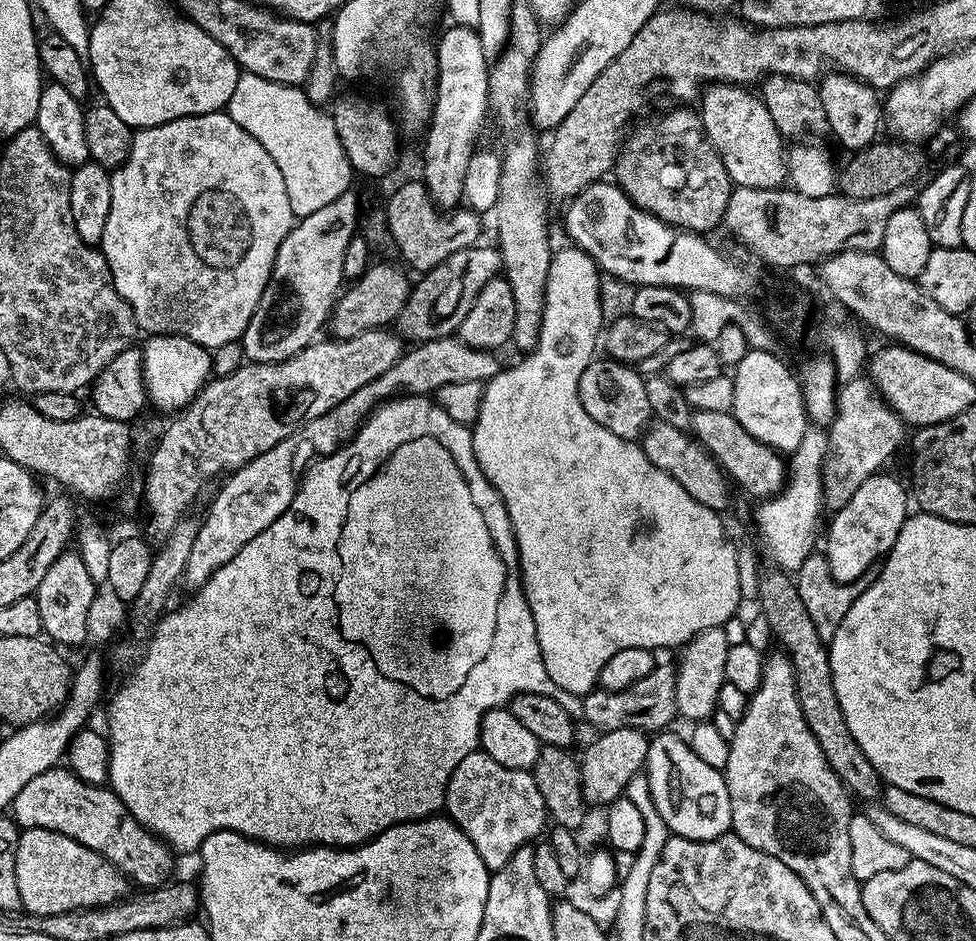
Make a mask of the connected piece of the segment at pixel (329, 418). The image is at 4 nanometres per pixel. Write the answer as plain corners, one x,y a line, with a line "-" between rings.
447,336
437,340
426,340
409,347
404,355
386,370
374,382
354,390
346,402
334,406
326,414
314,418
284,438
278,445
266,450
258,458
252,459
244,467
231,473
220,485
220,490
212,500
206,516
201,519
198,535
194,538
193,549
186,560
182,582
184,586
195,590
204,585
221,566
238,554
239,550
256,538
271,522
289,508
294,500
303,475
310,465
321,456
343,448
353,439
356,431
372,415
377,406
401,395
428,396
451,383
487,382
500,373
502,361
495,351
487,348
475,348
462,342
456,336

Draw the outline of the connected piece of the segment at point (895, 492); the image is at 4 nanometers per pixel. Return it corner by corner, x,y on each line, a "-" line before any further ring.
877,474
866,478
866,482
862,482
862,486
858,486
858,490
854,490
854,498
850,498
850,502
846,502
846,506
842,506
837,512
831,513
832,521
828,524
828,537
824,540
822,551
824,557
828,559
830,574
838,582
855,584
863,581
863,576
868,571
870,571
869,573
873,571
877,561
888,555
888,551
891,550
898,538
898,530
902,530
905,520
910,515
910,509
908,509
908,504
910,508
909,489
905,485
903,488
894,477
884,475

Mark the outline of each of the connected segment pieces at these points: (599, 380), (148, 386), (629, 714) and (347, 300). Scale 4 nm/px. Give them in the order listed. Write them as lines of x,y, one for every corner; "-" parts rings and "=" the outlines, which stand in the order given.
593,358
590,366
582,370
578,398
582,406
586,406
586,414
590,414
598,426
606,426
606,430
610,430
610,434
618,434
618,438
636,440
653,419
650,398
646,398
644,376
635,367
619,364
617,360
600,359
=
149,335
142,344
142,370
144,371
144,390
149,405
161,408
167,414
187,406
196,395
204,389
212,376
212,354
198,342
190,342
185,336
153,336
=
657,663
646,678
638,678
634,686
626,686
626,690
606,690
595,687
582,697
584,702
583,723
596,728
597,733
623,728
636,728
645,734
660,732
672,719
677,719
676,711
676,669
670,663
=
373,263
341,291
332,306
330,317
331,335
335,339
354,338
354,334
362,334
371,328
388,328
395,321
396,315
406,304
413,285
413,281
408,280
409,273
403,267
400,268
395,268
392,264

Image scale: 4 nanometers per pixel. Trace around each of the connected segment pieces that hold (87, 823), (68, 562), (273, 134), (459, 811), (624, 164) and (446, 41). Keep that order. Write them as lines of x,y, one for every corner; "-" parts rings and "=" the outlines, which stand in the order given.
57,766
38,774
38,778
30,778
30,782
26,782
26,786
22,786
22,790
18,790
18,798
14,798
10,812
21,829
45,828
54,830
58,834
66,834
66,838
74,838
74,842
82,842
82,846
102,854
102,858
109,860
119,872
124,873
131,883
133,880
141,889
157,887
171,877
168,875
172,872
174,856
168,845
149,832
147,828
141,826
125,810
124,804
111,787
88,784
69,771
67,767
=
65,550
55,558
34,593
38,602
38,614
42,614
43,635
60,646
84,644
88,639
86,614
89,613
90,602
94,600
97,587
86,571
86,565
83,564
79,551
=
241,71
226,111
278,162
293,217
314,214
314,210
322,210
322,206
353,187
352,163
346,158
346,150
342,150
332,117
323,107
310,102
303,87
270,82
258,78
258,74
=
479,750
466,754
466,758
462,758
458,766
454,766
454,774
450,774
444,791
443,811
447,819
454,821
464,831
466,838
474,842
474,850
478,850
478,858
482,858
489,873
506,866
506,862
510,862
510,858
518,849
531,845
537,839
535,836
550,824
546,802
538,791
538,782
534,782
531,771
510,770
510,766
494,762
490,754
=
688,106
672,107
676,108
670,109
665,116
652,116
627,133
620,151
616,154
614,180
644,212
649,212
674,228
708,234
708,231
723,217
732,197
734,185
730,174
726,174
726,166
722,166
722,158
718,158
714,146
704,132
699,111
692,109
691,112
688,109
691,107
=
448,26
434,48
434,99
430,104
428,133
424,136
424,176
428,196
441,210
452,210
463,201
466,166
480,134
484,118
489,117
488,63
475,28

